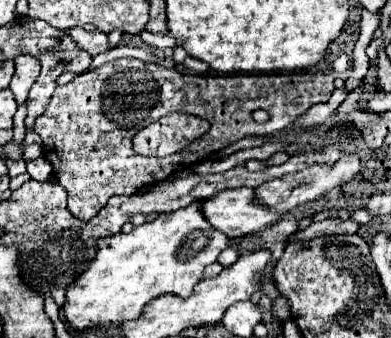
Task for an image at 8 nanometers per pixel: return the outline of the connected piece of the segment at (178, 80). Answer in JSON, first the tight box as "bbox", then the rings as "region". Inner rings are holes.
{"bbox":[34,58,334,220],"region":[[[120,58],[90,72],[76,76],[70,84],[56,88],[46,112],[34,122],[34,132],[42,138],[44,158],[52,164],[54,178],[68,192],[68,210],[80,220],[92,220],[108,198],[116,194],[136,194],[142,186],[154,184],[154,158],[138,156],[132,150],[134,134],[146,124],[166,116],[168,112],[184,110],[202,116],[210,122],[210,132],[220,148],[226,148],[246,134],[274,134],[290,126],[312,104],[328,102],[334,92],[334,76],[328,74],[234,74],[234,76],[192,76],[180,74],[162,64],[150,64],[136,58]],[[254,110],[266,110],[268,122],[258,124],[252,118]]]}

